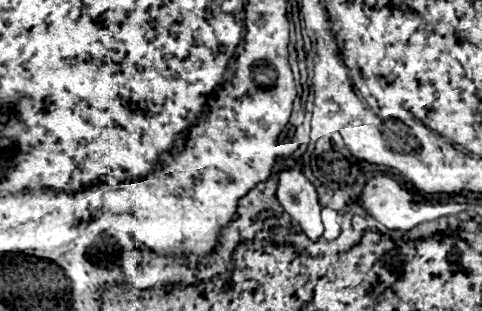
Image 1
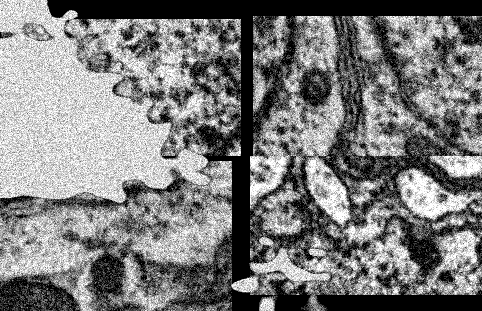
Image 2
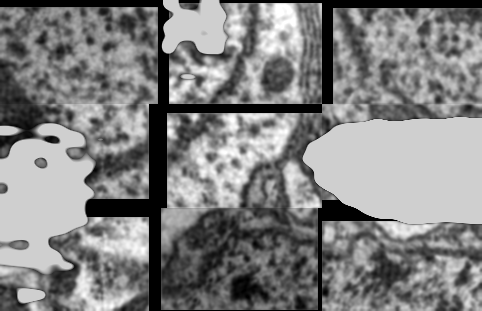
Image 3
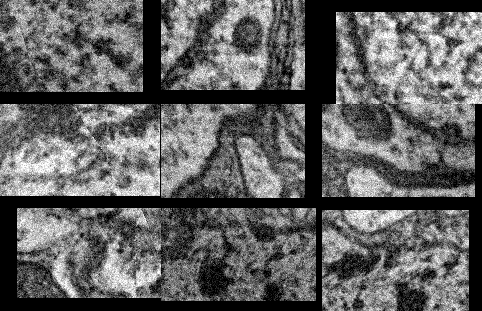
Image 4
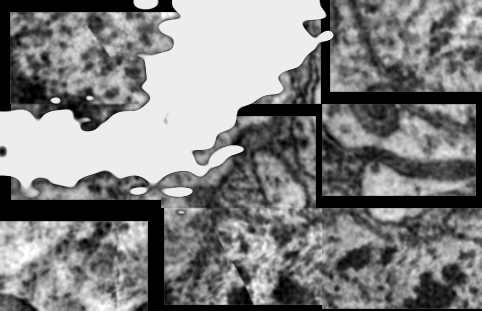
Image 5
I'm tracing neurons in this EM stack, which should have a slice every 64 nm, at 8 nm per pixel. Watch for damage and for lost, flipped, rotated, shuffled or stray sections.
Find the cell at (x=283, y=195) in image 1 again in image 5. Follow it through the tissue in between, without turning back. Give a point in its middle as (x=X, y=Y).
(x=287, y=197)

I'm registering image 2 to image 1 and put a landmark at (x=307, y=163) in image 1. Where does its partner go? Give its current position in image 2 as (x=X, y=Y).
(x=332, y=156)

